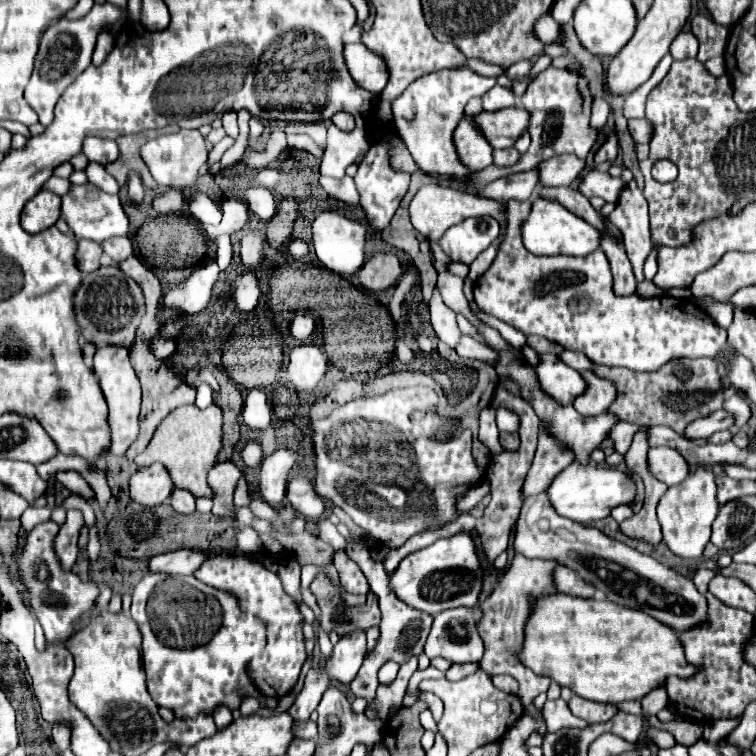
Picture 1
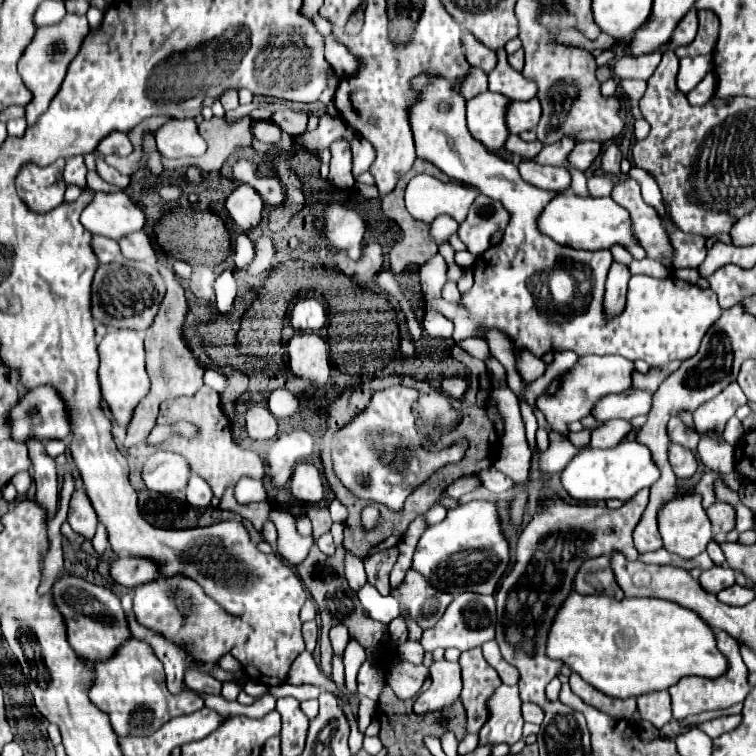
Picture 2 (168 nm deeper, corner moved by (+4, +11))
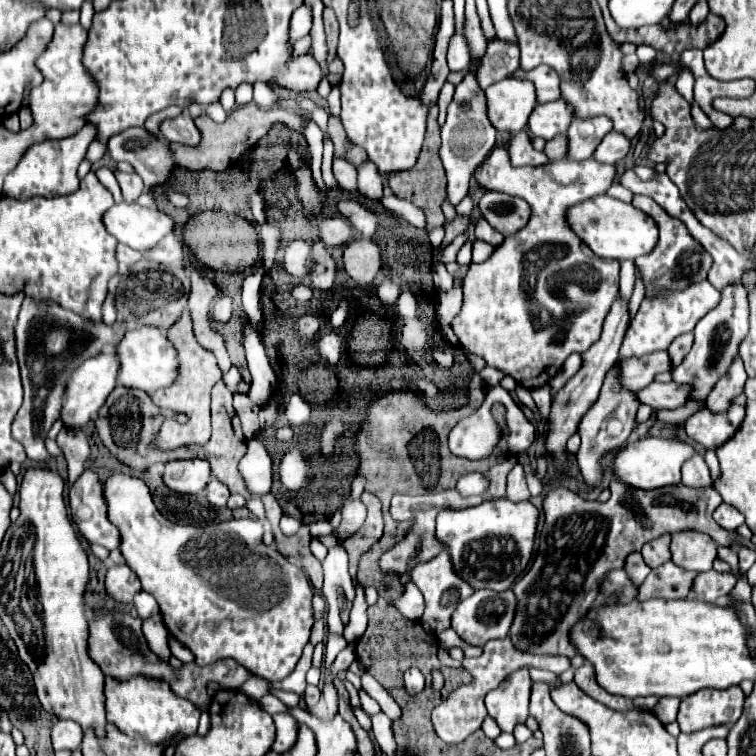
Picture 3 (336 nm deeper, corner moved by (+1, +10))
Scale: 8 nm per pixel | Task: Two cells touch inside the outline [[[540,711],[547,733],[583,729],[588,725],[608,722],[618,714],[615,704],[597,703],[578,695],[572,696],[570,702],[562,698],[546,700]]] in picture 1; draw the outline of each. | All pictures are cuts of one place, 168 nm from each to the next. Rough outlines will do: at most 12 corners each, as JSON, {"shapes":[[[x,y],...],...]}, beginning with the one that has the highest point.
{"shapes":[[[581,696],[567,702],[572,714],[588,725],[608,722],[618,714],[615,704]],[[562,698],[541,708],[547,733],[588,727]]]}

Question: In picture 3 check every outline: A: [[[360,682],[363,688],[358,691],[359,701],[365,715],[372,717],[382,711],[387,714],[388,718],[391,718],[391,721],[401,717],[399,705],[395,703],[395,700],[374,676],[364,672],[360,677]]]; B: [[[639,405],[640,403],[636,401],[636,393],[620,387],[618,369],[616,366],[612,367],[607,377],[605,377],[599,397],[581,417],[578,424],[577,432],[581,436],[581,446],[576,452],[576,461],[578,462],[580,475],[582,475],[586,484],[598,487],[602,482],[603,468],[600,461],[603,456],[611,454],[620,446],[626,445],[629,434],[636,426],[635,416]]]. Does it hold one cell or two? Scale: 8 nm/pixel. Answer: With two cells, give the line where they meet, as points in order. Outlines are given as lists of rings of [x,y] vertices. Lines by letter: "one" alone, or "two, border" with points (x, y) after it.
A: two, border (361, 689), (376, 702), (381, 710)
B: one

